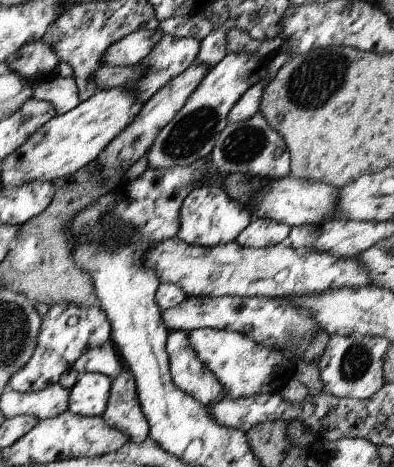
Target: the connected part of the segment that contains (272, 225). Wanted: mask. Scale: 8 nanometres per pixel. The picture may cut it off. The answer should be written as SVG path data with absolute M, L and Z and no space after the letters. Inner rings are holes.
M253 219L249 226L237 236L236 242L245 248L276 246L285 243L290 237L291 230L291 226L272 219Z

